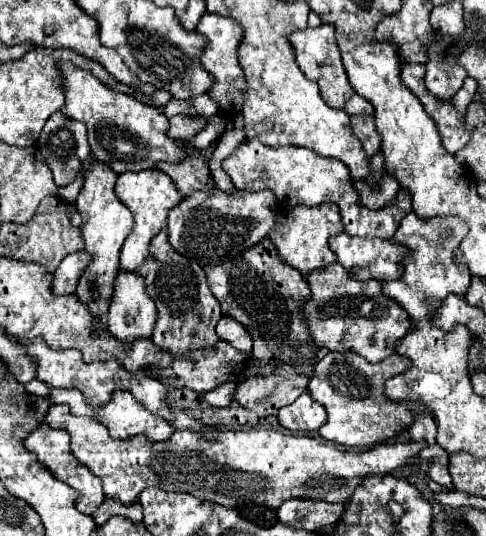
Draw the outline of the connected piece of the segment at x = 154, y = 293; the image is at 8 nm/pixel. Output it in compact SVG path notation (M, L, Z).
M165 228L151 240L149 256L137 268L135 274L145 278L147 294L157 304L159 318L155 322L151 340L159 348L175 356L183 356L189 350L213 348L219 342L219 336L215 334L215 326L221 318L221 308L217 306L217 300L213 298L207 286L205 272L197 262L193 262L193 270L189 270L189 260L181 258L181 254L171 250L165 236Z

